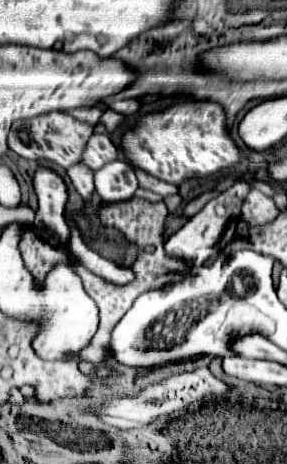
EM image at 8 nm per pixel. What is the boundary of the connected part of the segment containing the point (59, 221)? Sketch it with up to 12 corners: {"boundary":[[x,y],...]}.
{"boundary":[[38,167],[34,225],[68,243],[64,179]]}

